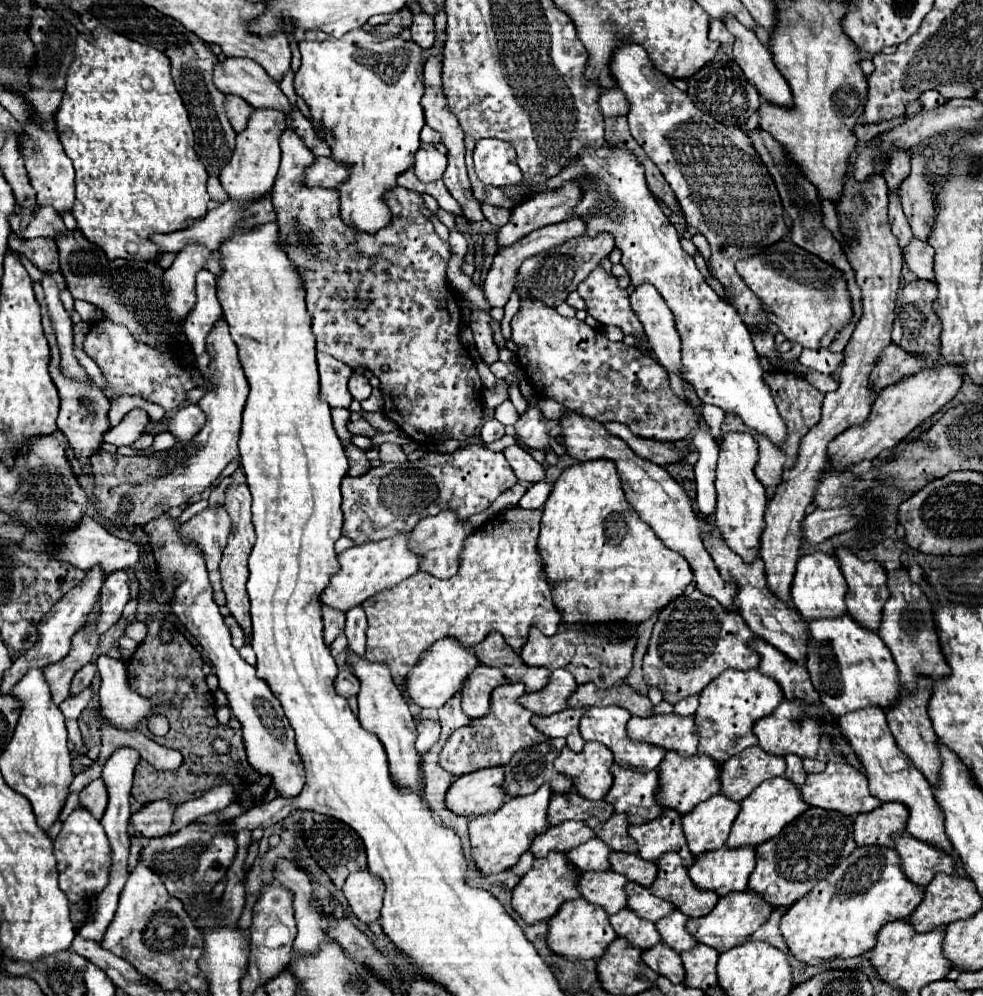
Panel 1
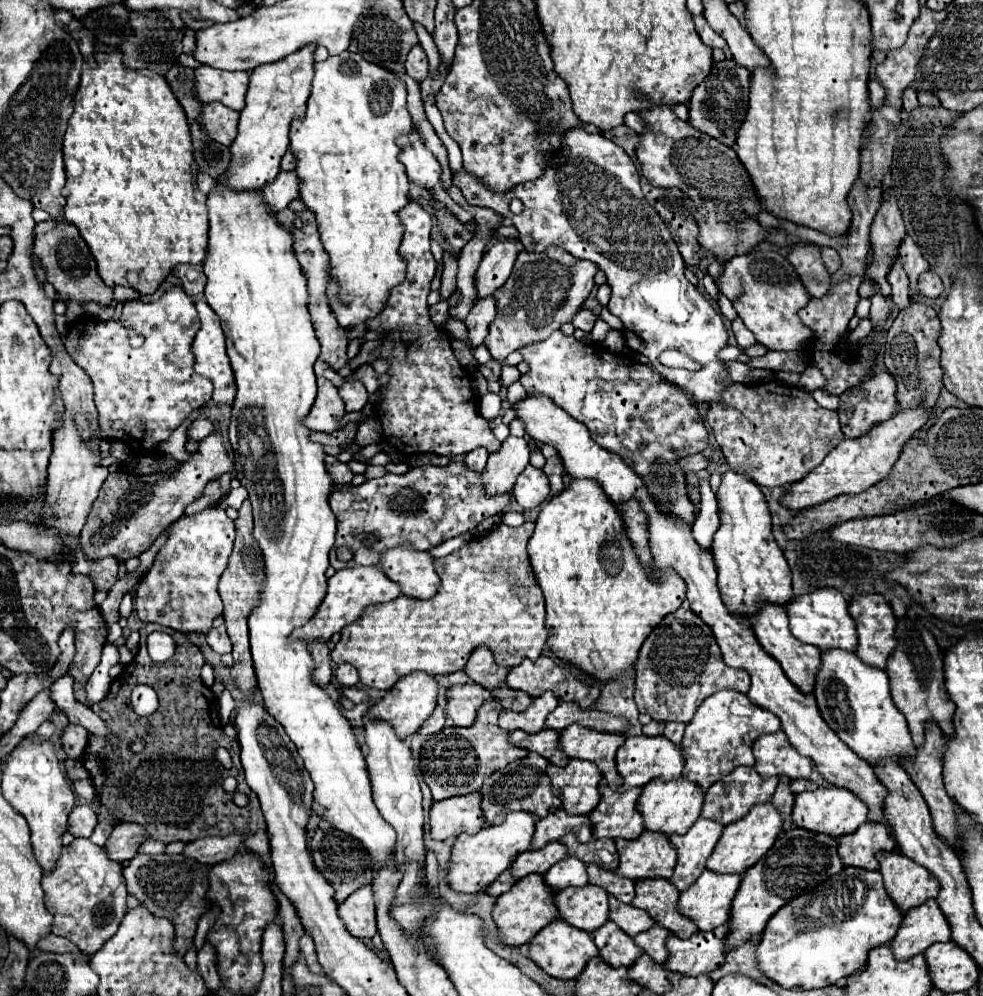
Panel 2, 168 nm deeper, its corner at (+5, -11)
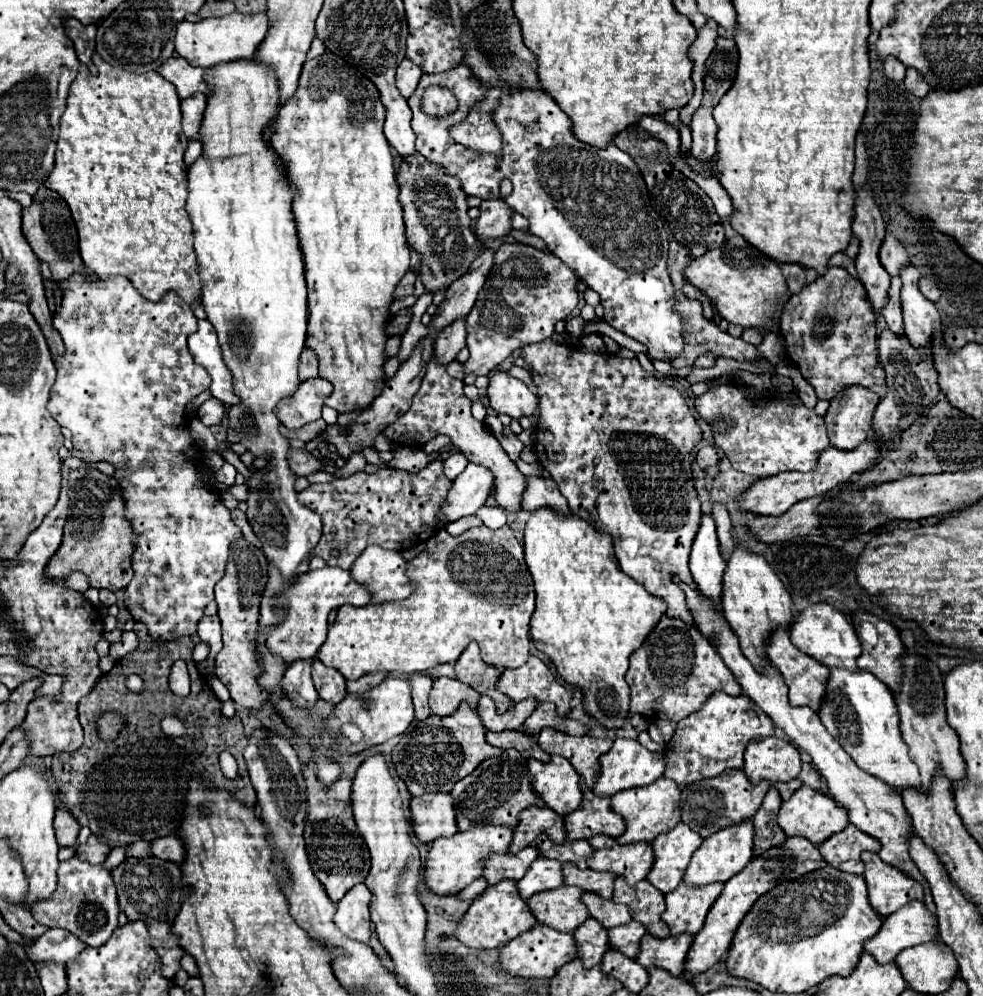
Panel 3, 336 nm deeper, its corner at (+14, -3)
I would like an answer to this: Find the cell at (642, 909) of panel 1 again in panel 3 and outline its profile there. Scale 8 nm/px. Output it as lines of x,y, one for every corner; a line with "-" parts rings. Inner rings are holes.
585,893
583,901
585,901
589,913
593,915
593,919
607,925
607,929
625,925
631,921
631,913
629,913
629,909
625,909
625,905
613,903
611,899
603,899
597,893

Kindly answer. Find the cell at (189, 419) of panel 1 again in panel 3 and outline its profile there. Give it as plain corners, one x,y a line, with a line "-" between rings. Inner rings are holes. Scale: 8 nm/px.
211,397
209,401
205,401
205,403
199,407
199,411
197,411
197,417
199,417
201,423
207,425
207,427
219,425
221,419
223,419
223,415
225,415
225,405
223,405
221,401
213,399
213,397

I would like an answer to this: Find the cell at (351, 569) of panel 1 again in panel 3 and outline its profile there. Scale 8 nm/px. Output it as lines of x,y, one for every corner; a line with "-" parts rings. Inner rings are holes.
269,567
269,581
261,601
261,619
259,625
275,623
277,629
269,633
267,645
273,653
285,657
285,661
295,661
297,657
313,657
317,649
323,645
327,637
327,617
333,609
341,605
363,607
373,599
371,591
357,583
351,577
351,571
339,567
323,567
317,571
307,571
297,577
297,585
293,589
281,589
281,579
277,577
277,569

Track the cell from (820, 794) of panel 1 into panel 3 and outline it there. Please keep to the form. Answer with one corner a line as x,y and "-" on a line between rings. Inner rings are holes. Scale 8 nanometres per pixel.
803,785
801,789
797,789
791,799
781,803
779,809
779,825
785,831
785,835
801,835
807,837
809,841
813,841
815,845
819,845
821,841
825,841
827,837
831,837
837,831
843,831
849,825
849,817
847,817
847,809
843,805
839,805
833,797
829,797
823,791
815,791
809,785

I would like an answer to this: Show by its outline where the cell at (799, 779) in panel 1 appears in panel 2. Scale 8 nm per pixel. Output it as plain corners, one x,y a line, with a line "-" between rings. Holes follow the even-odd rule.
780,777
780,783
776,787
776,793
772,797
772,803
774,807
778,809
778,813
782,815
782,831
788,831
792,827
792,819
790,819
790,813
792,813
792,807
794,807
794,795
790,791
790,779
786,777

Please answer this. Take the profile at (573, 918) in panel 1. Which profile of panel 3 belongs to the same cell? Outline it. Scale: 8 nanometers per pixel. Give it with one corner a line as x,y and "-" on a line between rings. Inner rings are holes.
537,923
535,927
531,927
529,931
521,933
519,937
509,941
501,949
501,963
505,965
503,969
509,975
519,975
519,977
527,977
527,979
553,977
559,967
563,967
565,963
573,961
575,957
577,957
575,937
571,933
557,931
557,929
553,929
549,925
543,925
543,923

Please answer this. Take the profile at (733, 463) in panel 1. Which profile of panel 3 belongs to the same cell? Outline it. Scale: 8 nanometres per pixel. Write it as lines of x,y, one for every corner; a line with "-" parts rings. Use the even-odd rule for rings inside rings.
735,541
733,551
725,563
725,573
723,573
723,593
721,593
721,607
723,607
723,617
729,621
733,633
739,637
741,651
749,661
757,667
763,667
763,657
765,657
765,639
769,633
783,625
789,627
789,621
793,621
793,603
791,597
777,577
777,573
771,569
765,557
759,553
753,553
739,541

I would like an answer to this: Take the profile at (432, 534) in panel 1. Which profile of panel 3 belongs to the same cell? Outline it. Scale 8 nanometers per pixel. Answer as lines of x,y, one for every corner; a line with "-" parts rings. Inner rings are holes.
369,545
351,567
353,579
361,581
373,593
373,603
401,601
415,591
407,575
407,561
401,551
389,551

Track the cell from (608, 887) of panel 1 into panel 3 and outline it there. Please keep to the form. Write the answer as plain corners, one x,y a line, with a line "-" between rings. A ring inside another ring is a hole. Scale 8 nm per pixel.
561,885
533,895
529,899
529,907
539,923
549,923
549,927
557,931
573,933
589,917
583,903
583,893
585,891
581,887

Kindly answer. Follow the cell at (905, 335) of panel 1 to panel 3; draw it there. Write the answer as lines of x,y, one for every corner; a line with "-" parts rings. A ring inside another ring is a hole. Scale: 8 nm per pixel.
885,329
879,335
879,363
887,373
887,395
879,401
875,417
873,417
873,429
875,435
881,439
881,443
891,441
897,431
907,429
917,417
925,415
933,401
939,395
939,383
937,383
937,371
933,367
931,355
927,347
913,347
905,335
895,335
891,329

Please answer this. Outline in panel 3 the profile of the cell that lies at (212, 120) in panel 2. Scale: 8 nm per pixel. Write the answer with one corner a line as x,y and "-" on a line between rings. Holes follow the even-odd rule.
195,93
193,97
187,97
181,101
181,113
183,113
183,129
189,139
201,139
201,123
203,113
207,107
207,97
203,93

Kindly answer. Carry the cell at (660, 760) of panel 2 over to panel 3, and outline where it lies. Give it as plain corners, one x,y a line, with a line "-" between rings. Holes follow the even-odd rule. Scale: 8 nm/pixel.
617,737
613,747
601,757
601,777
597,779
597,787
593,791
603,797
603,795
615,795
623,789
639,787
639,785
649,785
657,781
665,771
665,755
663,753
653,753
645,749
637,739
621,739

